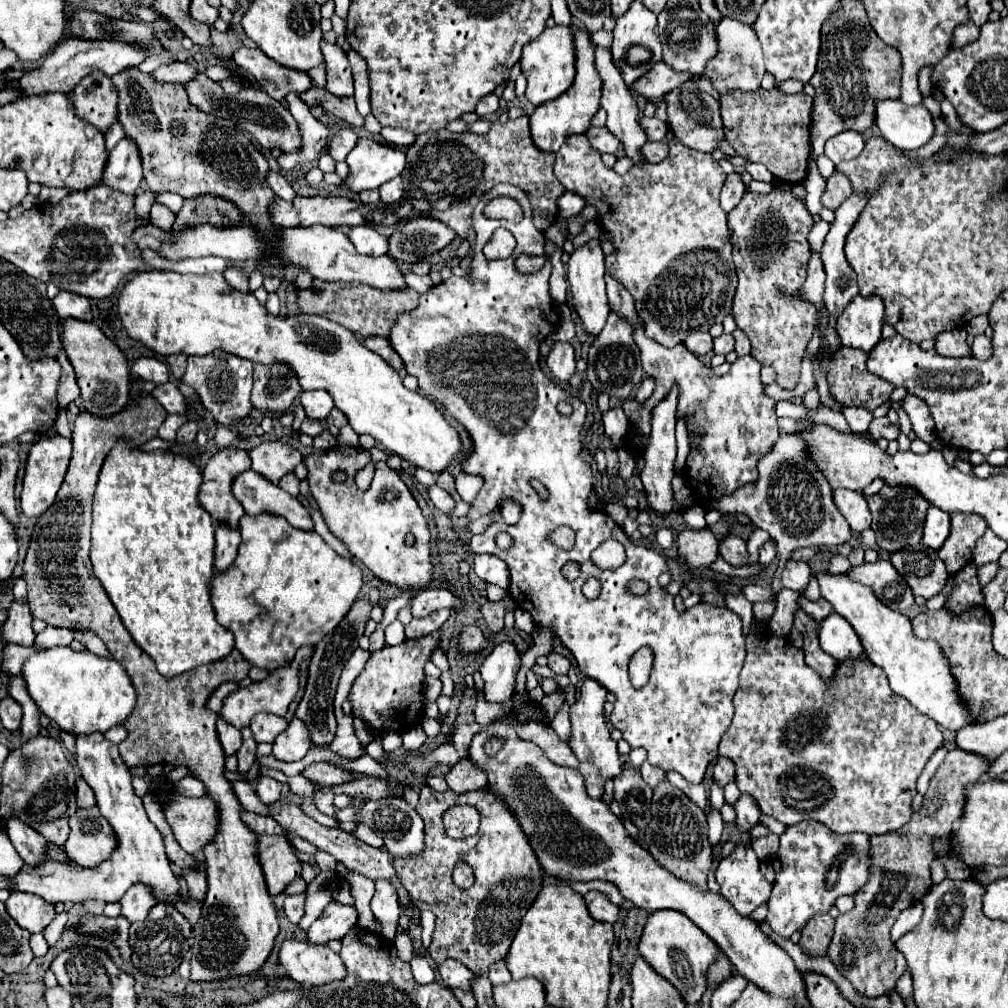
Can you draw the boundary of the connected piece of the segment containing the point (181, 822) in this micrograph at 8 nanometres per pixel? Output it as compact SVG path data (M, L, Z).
M172 791L166 803L162 803L162 813L172 827L176 841L190 855L198 855L202 843L210 841L216 833L216 803L208 797L190 799Z

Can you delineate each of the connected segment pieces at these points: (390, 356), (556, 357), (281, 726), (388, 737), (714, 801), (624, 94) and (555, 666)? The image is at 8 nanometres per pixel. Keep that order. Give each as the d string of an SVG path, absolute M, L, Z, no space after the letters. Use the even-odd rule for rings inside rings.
M368 337L366 341L364 341L364 345L370 349L370 351L374 351L374 353L378 353L386 363L390 363L396 371L404 365L402 363L402 359L398 357L398 353L392 349L392 345L388 343L388 339L386 337Z
M556 341L550 355L546 357L546 363L554 377L558 377L562 383L570 383L570 377L576 373L576 357L570 343Z
M258 713L250 721L250 729L258 743L274 743L274 739L288 729L288 719L274 713Z
M394 729L386 731L380 739L382 739L382 745L386 751L396 751L402 747L402 733L396 733Z
M712 781L712 787L710 787L710 805L720 809L722 803L724 803L724 793L722 793L718 781Z
M596 47L596 71L600 73L600 77L602 77L602 81L604 81L604 85L602 85L602 107L604 107L606 113L608 113L606 127L620 139L626 157L632 159L632 163L634 163L636 167L646 165L646 157L642 155L642 147L644 147L644 143L648 141L648 137L646 137L646 133L642 133L642 127L638 125L638 105L636 105L634 97L630 95L630 89L626 87L620 71L614 67L610 51Z
M550 653L547 655L548 667L554 671L554 673L558 673L558 675L566 675L568 673L568 667L570 667L570 661L564 657L564 655L560 655L560 653Z

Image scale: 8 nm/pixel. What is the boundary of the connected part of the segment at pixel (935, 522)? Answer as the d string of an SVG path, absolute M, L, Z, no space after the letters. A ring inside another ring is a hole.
M930 507L924 523L924 535L922 535L922 545L930 549L940 549L942 543L946 541L950 533L950 517L946 511L938 507Z

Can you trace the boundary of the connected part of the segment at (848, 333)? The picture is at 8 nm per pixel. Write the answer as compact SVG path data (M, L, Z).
M856 295L836 323L842 345L872 351L880 341L884 315L884 303L878 295Z

